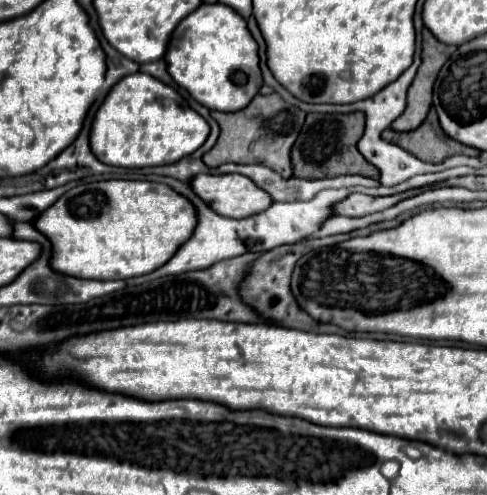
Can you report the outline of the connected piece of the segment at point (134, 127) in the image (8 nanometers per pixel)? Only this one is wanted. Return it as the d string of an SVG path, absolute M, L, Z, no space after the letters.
M133 73L111 87L99 105L89 141L101 163L117 167L153 167L179 161L193 153L209 135L209 125L169 85L147 73Z

